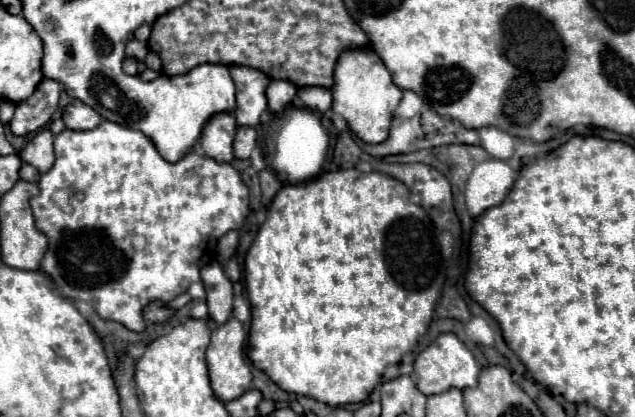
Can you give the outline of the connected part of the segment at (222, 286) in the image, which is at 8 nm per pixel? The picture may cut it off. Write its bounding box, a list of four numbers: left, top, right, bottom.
[202,262,232,324]

